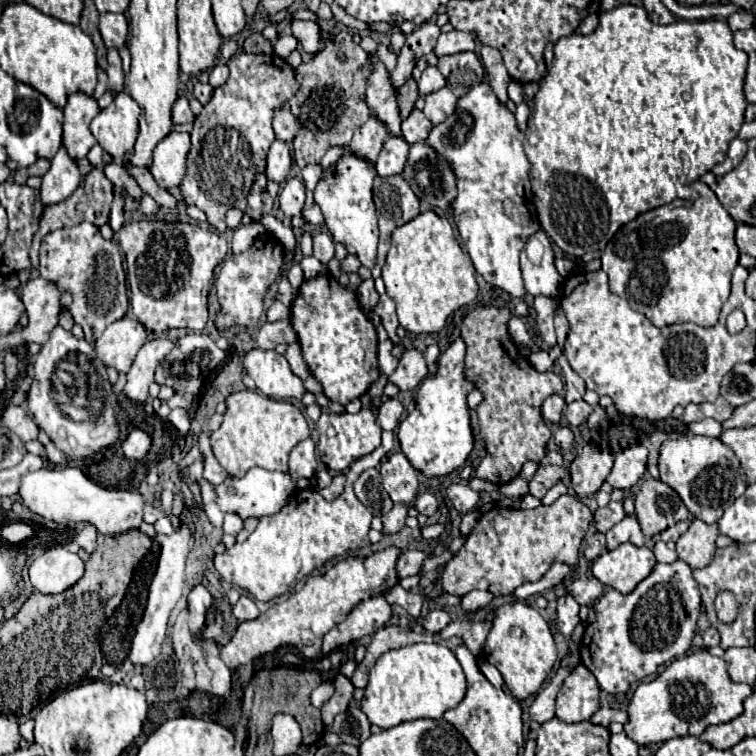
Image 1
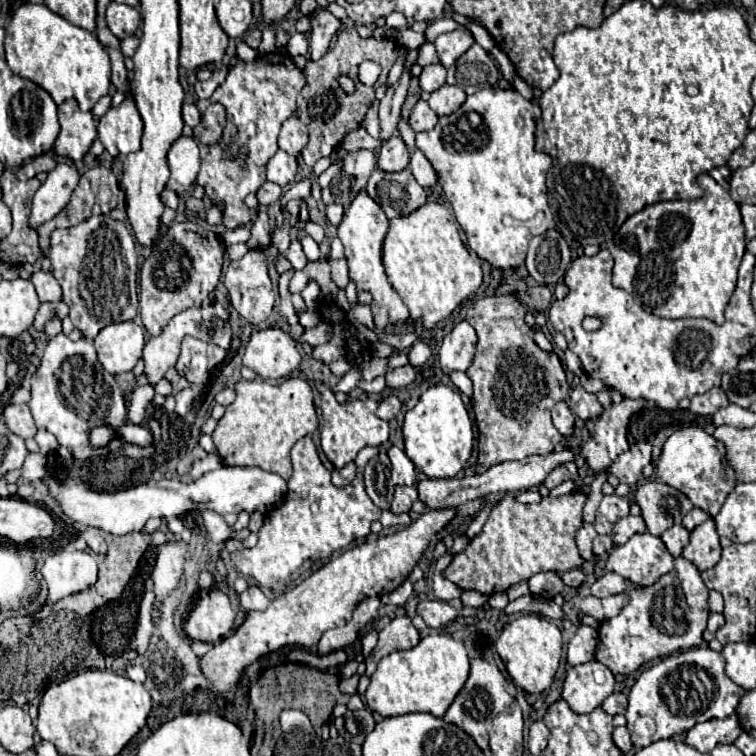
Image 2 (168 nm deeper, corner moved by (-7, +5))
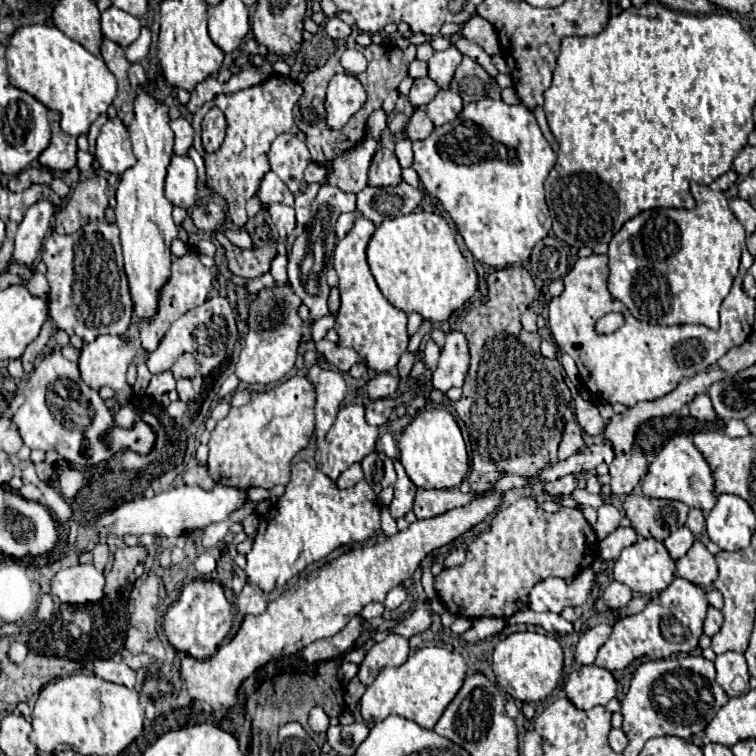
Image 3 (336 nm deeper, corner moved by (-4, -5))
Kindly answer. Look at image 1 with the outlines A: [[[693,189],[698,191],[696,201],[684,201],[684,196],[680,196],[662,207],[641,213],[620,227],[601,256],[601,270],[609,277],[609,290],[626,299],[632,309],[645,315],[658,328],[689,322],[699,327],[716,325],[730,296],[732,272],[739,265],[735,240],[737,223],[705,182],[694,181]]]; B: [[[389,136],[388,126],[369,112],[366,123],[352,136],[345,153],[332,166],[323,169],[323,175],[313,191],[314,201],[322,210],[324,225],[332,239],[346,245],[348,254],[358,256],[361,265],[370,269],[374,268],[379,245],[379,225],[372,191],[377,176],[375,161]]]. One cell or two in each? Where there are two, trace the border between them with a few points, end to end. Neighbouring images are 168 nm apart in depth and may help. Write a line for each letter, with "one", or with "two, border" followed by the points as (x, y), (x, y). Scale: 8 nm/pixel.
A: one
B: two, border (346, 149), (359, 156), (363, 156), (374, 164)

